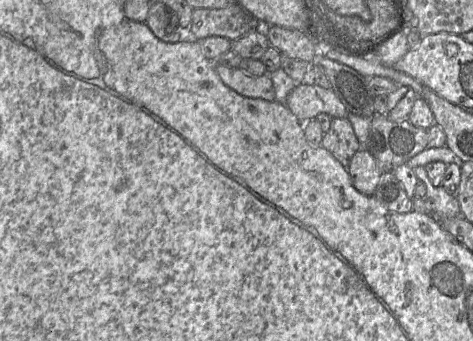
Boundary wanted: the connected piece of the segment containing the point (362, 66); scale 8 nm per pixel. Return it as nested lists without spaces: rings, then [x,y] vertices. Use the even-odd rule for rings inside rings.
[[[320,50],[326,57],[347,65],[358,71],[363,76],[370,78],[375,76],[385,77],[398,85],[412,88],[417,96],[422,96],[424,86],[406,73],[395,70],[392,66],[386,66],[374,58],[359,58],[335,51]]]

